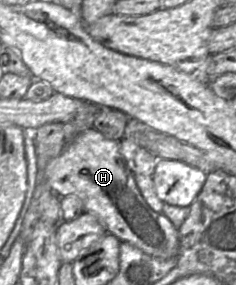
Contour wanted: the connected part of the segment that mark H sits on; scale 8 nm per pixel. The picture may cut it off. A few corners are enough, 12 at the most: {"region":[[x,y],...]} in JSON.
{"region":[[90,128],[48,162],[108,233],[172,258],[178,229],[142,196],[119,141]]}

